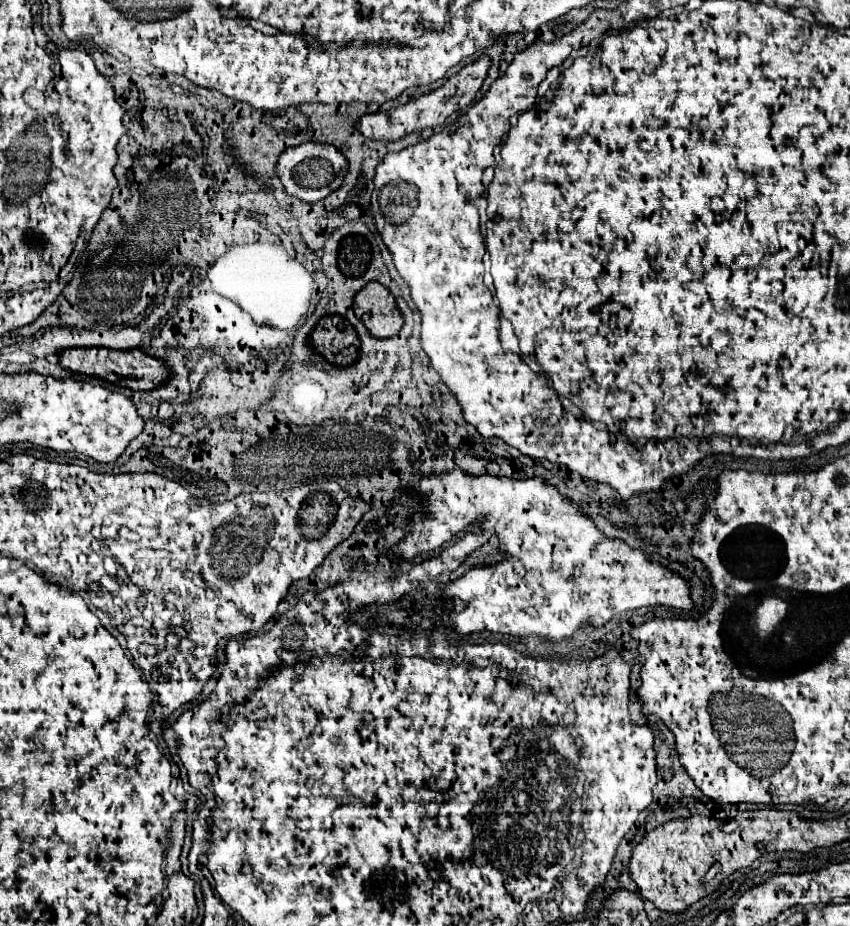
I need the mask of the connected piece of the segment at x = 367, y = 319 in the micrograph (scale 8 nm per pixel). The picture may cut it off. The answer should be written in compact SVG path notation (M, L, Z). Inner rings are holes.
M370 282L354 296L354 314L374 338L390 338L402 326L402 316L388 288Z

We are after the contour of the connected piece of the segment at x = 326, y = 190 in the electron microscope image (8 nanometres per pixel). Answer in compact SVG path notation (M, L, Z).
M304 142L292 148L286 148L274 166L276 176L284 184L288 196L298 198L302 202L318 202L326 198L330 192L342 186L344 174L348 170L346 158L334 146L320 146L316 142Z

